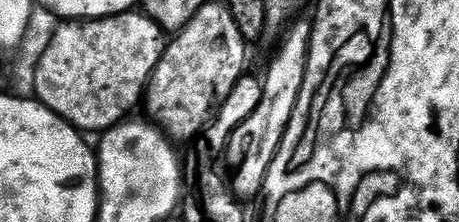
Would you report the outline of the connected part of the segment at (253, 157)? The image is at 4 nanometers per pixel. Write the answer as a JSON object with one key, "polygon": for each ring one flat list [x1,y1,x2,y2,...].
{"polygon":[[297,18,287,28,289,31,285,33,276,56,268,63,268,72,262,75,264,92,262,101,258,101,258,109,254,109,254,113,250,113,250,117,246,117,246,121,234,129,228,142,226,166,230,172,230,186,232,194,241,201,252,199,255,195,257,198,263,192,266,173,292,120,308,64,308,46,312,40,312,23,302,18]]}

